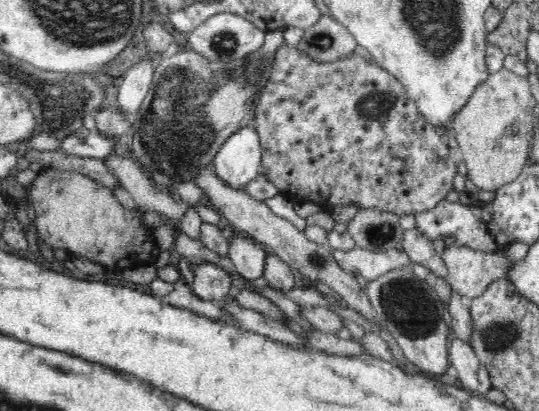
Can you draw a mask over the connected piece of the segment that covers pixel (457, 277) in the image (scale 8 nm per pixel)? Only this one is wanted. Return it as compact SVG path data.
M465 245L446 247L441 254L441 259L448 269L448 281L452 289L457 291L467 301L480 297L489 284L505 278L506 269L511 262L511 259L507 258L501 251L489 253Z

